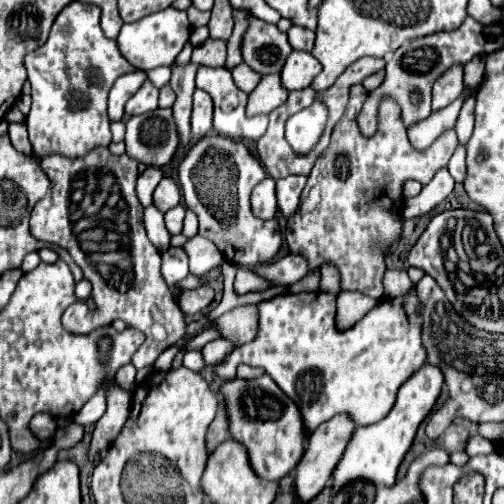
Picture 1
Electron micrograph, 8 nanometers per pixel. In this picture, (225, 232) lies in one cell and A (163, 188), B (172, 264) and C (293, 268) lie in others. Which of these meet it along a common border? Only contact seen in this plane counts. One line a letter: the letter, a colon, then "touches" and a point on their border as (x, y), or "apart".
A: touches (180, 191)
B: apart
C: touches (266, 264)

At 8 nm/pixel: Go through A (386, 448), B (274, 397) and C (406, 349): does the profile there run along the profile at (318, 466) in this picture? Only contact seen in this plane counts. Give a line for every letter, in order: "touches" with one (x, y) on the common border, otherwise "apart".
A: touches (341, 455)
B: touches (302, 453)
C: touches (334, 416)

